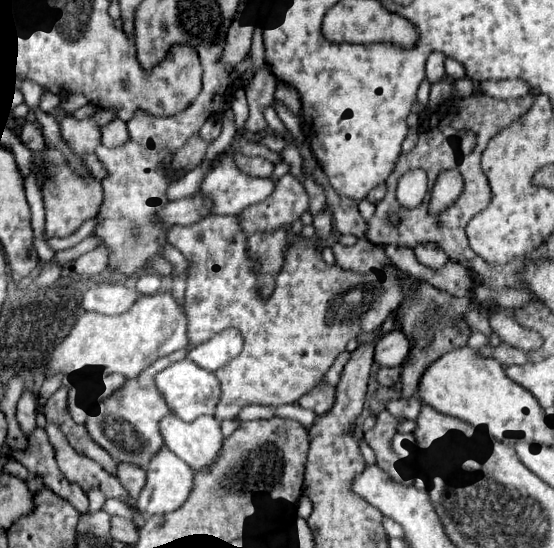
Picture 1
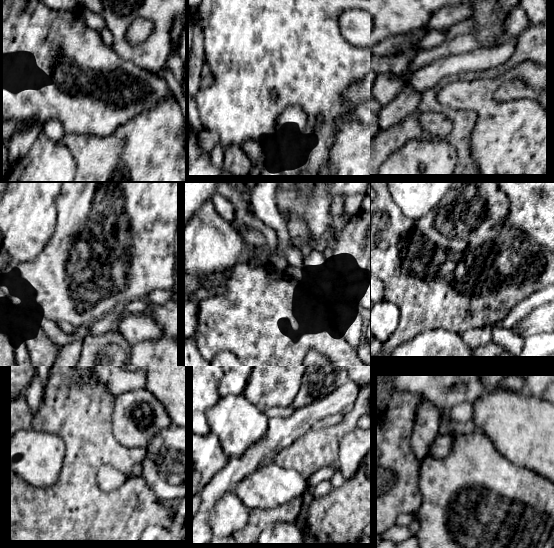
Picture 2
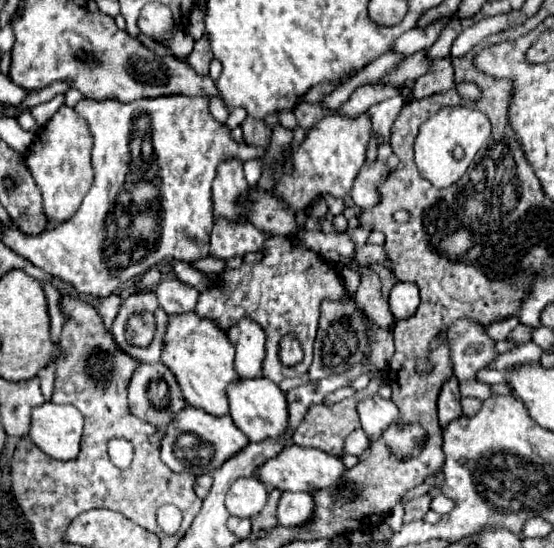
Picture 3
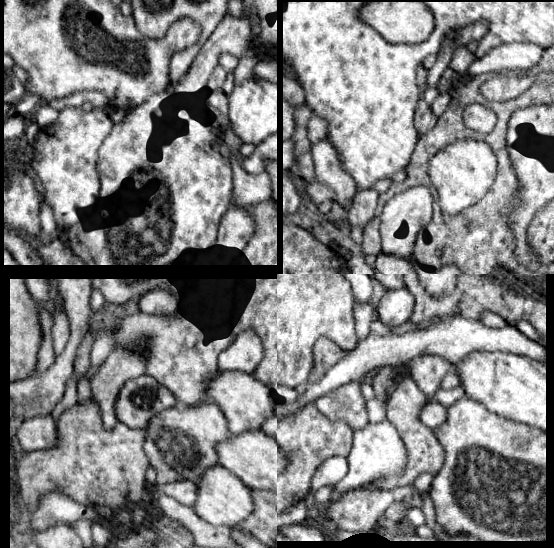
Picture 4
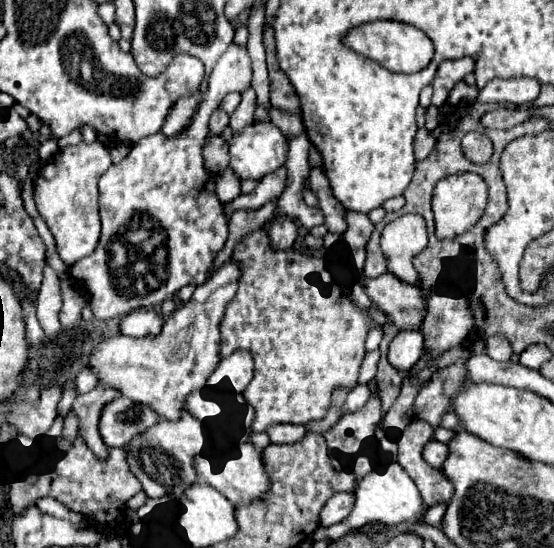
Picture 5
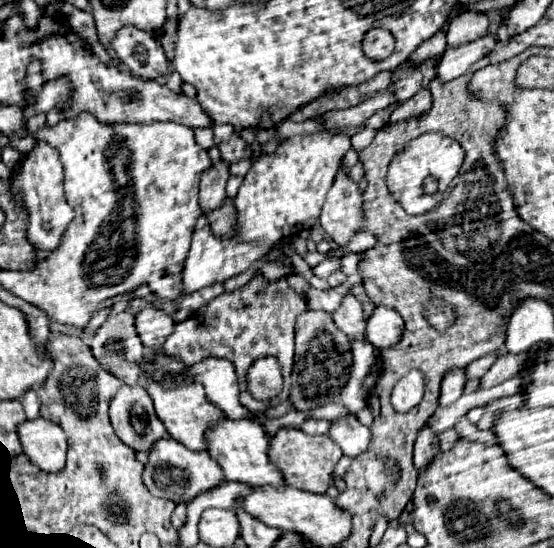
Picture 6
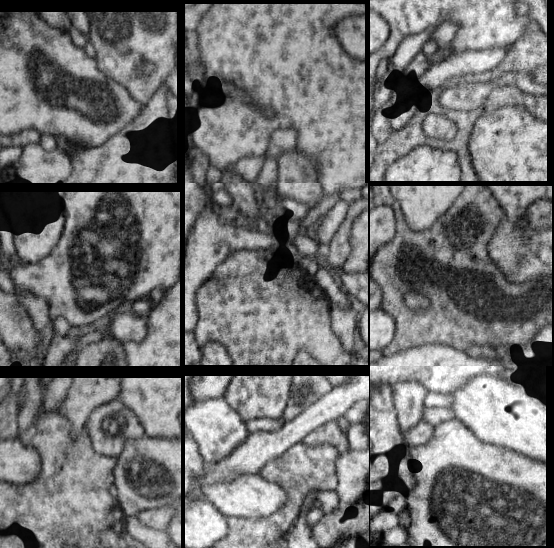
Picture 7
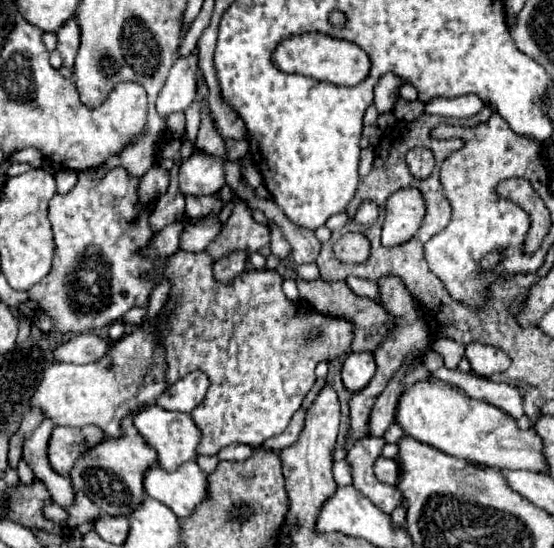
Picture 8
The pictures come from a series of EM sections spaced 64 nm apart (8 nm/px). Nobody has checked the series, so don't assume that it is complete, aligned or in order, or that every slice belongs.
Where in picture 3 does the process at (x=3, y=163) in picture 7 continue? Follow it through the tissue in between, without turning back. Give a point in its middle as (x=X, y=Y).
(x=43, y=113)

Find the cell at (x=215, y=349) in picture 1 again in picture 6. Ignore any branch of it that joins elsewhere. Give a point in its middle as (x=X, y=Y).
(x=217, y=376)

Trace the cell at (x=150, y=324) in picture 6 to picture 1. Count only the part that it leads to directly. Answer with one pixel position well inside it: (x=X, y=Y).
(x=107, y=299)

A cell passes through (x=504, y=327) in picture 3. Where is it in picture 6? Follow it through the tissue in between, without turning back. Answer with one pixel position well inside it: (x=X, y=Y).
(x=481, y=366)

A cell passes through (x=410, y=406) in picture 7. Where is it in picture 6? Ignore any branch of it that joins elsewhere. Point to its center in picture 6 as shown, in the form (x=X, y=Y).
(x=426, y=449)

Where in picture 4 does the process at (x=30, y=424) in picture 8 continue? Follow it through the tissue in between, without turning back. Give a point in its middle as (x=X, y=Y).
(x=104, y=346)

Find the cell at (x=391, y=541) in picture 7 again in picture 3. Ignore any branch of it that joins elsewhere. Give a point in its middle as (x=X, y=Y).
(x=441, y=505)

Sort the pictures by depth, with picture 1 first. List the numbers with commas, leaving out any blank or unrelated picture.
1, 8, 5, 4, 7, 2, 3, 6

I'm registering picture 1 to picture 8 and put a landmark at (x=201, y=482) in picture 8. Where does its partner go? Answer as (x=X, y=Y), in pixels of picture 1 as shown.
(x=226, y=443)

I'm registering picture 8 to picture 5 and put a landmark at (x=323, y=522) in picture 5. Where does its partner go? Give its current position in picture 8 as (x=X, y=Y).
(x=282, y=541)

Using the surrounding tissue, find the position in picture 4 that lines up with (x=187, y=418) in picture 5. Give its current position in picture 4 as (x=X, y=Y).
(x=195, y=396)

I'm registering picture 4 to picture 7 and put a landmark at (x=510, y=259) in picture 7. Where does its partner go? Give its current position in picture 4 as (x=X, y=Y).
(x=544, y=245)

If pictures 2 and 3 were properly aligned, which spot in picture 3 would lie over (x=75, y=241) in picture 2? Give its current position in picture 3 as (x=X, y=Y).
(x=109, y=204)

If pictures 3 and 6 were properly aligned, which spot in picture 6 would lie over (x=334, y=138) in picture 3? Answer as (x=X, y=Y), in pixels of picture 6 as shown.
(x=308, y=164)

